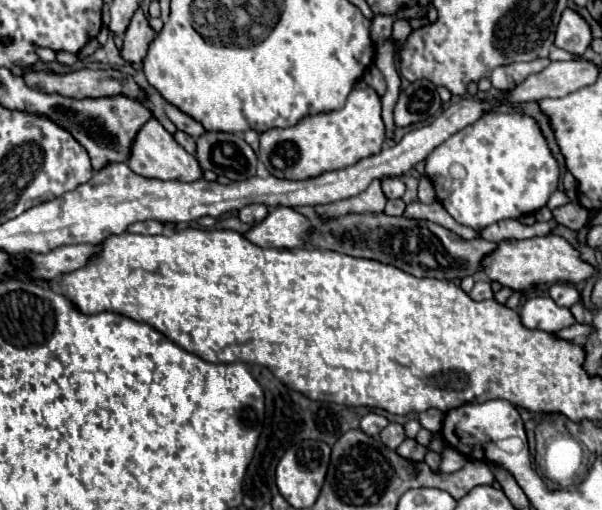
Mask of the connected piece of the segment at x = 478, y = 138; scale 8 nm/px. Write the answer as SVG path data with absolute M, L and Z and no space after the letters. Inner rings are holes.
M486 113L428 155L426 175L444 209L460 225L478 231L502 219L536 213L558 189L560 171L534 119L518 113ZM454 167L460 169L456 175Z

